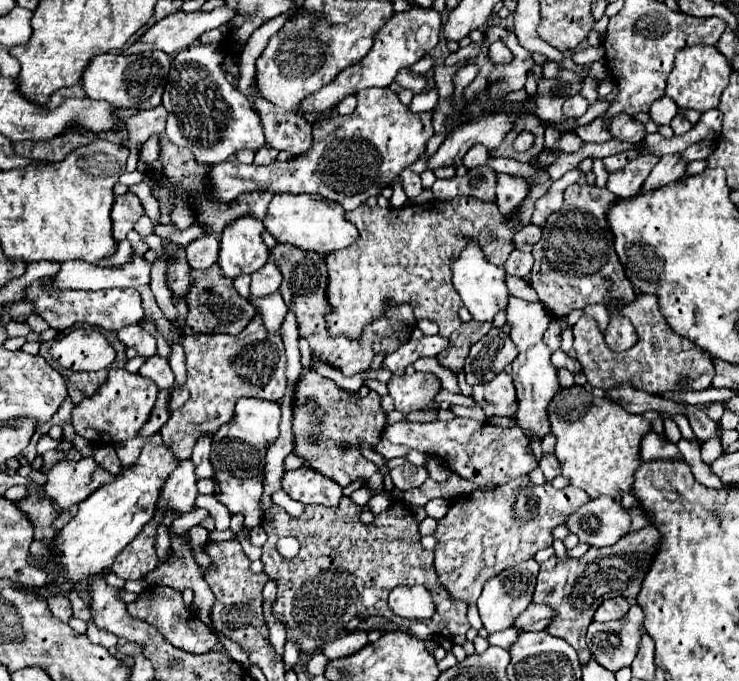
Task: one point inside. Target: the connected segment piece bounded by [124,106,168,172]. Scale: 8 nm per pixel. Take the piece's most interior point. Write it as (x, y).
(147, 122)

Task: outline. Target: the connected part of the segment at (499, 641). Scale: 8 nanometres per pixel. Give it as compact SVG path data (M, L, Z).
M508 628L508 630L492 634L492 638L494 638L496 646L504 646L506 650L510 650L510 646L518 640L518 630L516 628Z

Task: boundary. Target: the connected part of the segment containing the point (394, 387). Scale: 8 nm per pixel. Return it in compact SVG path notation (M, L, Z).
M412 372L402 376L392 376L388 382L388 392L394 400L396 410L408 414L414 410L422 410L434 396L442 390L442 382L438 376L430 372Z

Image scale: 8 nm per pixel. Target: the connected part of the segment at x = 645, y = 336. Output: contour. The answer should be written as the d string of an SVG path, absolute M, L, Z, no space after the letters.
M638 294L634 302L622 304L618 308L624 318L634 322L638 332L638 342L634 348L626 352L614 352L604 342L604 332L598 328L598 322L590 316L582 316L572 332L574 332L574 350L578 354L578 362L588 378L588 382L596 388L612 390L620 384L632 384L636 390L644 390L650 394L662 394L666 390L706 390L712 384L716 374L714 362L706 350L696 346L692 340L678 336L662 316L658 308L658 296Z

